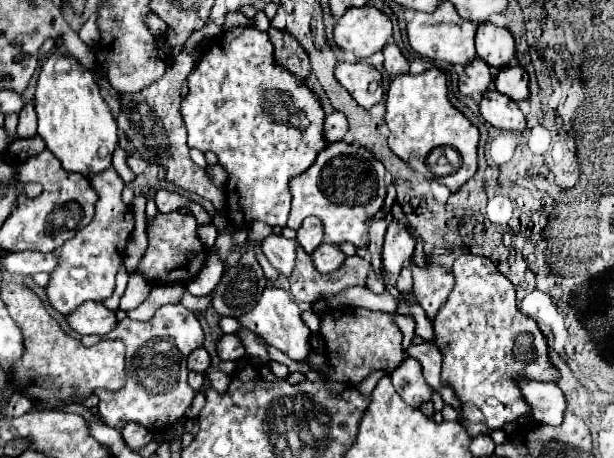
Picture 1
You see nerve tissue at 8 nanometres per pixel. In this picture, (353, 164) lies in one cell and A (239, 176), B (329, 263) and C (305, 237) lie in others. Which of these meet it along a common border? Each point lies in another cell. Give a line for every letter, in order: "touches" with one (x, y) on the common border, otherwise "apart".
A: touches (297, 175)
B: touches (330, 242)
C: touches (319, 219)

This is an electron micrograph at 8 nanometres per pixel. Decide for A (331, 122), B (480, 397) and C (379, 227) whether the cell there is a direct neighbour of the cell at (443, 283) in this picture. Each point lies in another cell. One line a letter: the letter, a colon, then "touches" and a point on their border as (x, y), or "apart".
A: apart
B: touches (447, 296)
C: apart

